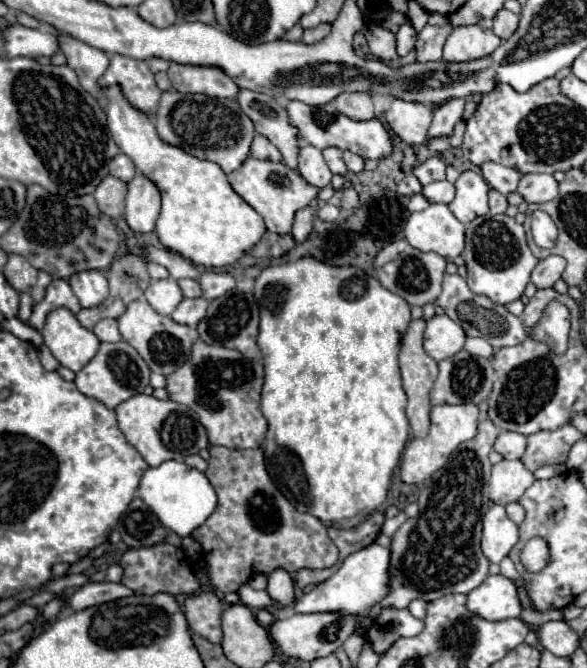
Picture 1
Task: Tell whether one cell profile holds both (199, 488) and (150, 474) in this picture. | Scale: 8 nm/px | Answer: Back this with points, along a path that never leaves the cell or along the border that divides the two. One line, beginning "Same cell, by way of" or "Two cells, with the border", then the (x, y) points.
Same cell, by way of (175, 487)

